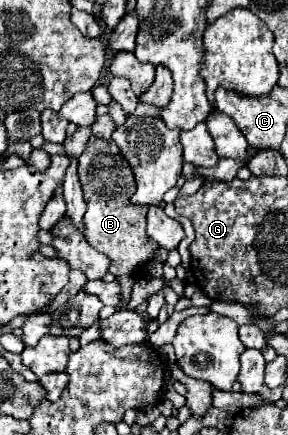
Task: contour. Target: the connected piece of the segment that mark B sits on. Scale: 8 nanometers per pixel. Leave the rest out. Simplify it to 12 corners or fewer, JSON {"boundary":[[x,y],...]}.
{"boundary":[[98,116],[78,158],[88,210],[86,240],[110,258],[126,306],[138,270],[158,244],[144,232],[146,208]]}

